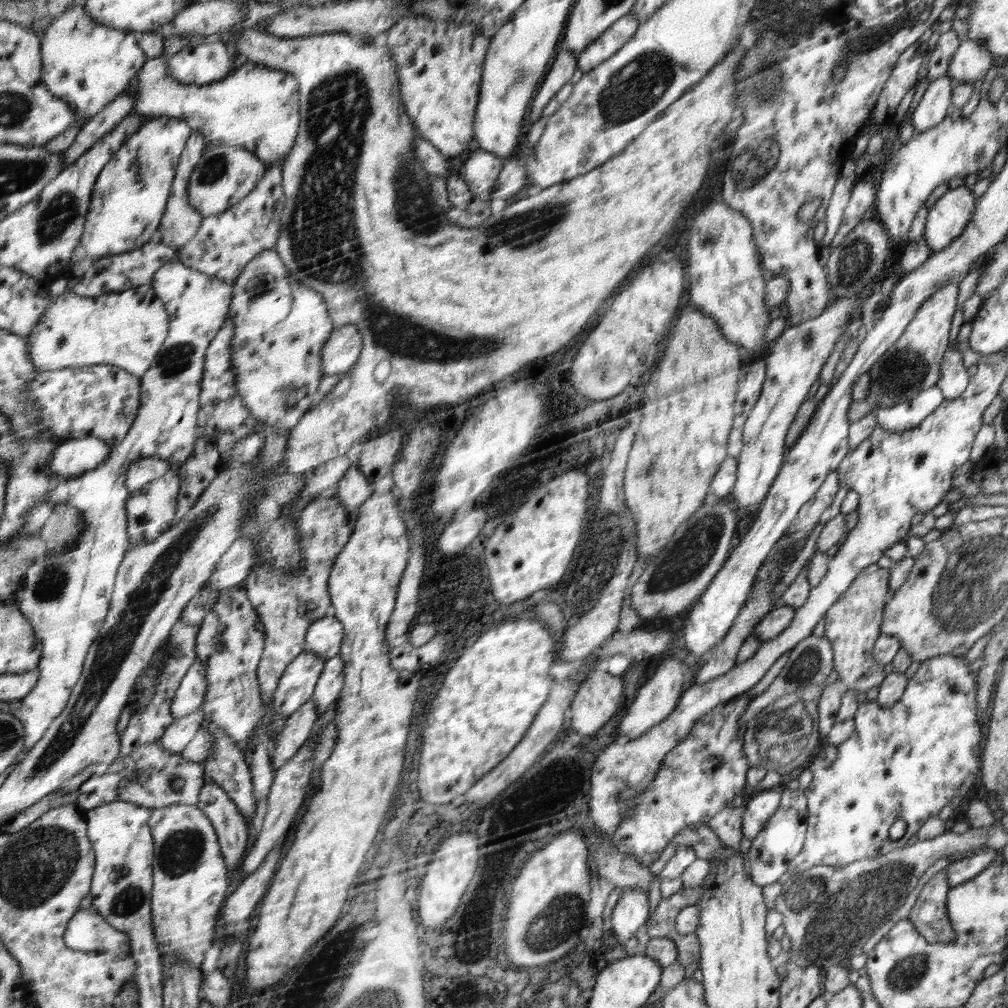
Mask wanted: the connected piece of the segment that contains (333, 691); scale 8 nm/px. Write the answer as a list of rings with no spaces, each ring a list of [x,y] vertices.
[[[340,655],[329,658],[323,668],[322,678],[315,687],[311,700],[316,705],[319,715],[332,708],[342,695],[344,680],[346,679],[346,665]]]

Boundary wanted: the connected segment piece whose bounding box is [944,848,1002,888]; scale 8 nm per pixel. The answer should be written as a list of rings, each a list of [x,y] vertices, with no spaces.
[[[985,848],[972,857],[954,861],[944,870],[948,878],[948,886],[955,888],[973,880],[980,872],[992,865],[999,855],[1002,855],[1002,850]]]

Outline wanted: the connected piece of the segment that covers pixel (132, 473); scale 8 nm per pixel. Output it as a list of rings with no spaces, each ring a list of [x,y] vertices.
[[[159,457],[136,460],[127,472],[127,489],[130,492],[138,490],[151,480],[162,476],[166,471],[174,471],[180,476],[180,479],[184,479],[183,474],[181,474],[182,468],[184,468],[184,464],[180,465],[178,469],[172,469],[172,465],[166,463],[166,461],[162,461]]]

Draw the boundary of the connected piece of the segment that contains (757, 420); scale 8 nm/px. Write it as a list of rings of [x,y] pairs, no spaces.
[[[864,288],[855,297],[838,297],[835,303],[829,304],[816,318],[796,326],[787,326],[771,341],[764,358],[766,376],[762,392],[742,427],[744,446],[737,458],[737,480],[730,497],[735,502],[735,507],[744,514],[754,514],[767,498],[767,492],[782,471],[786,435],[800,406],[807,400],[834,345],[851,322],[852,310],[863,305],[872,294],[872,291]]]

